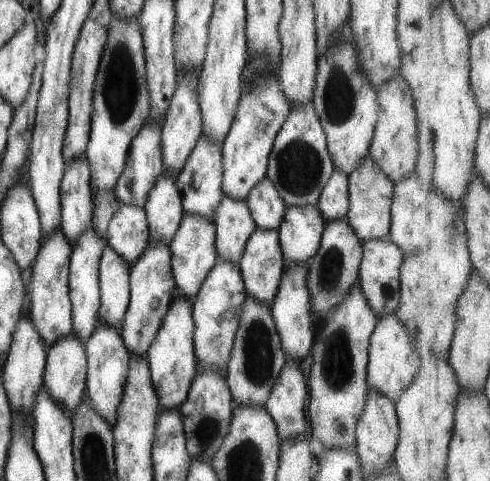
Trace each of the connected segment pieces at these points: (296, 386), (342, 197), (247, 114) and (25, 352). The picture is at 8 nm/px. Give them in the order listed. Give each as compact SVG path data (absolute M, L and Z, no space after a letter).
M286 359L264 406L275 423L280 442L295 438L305 431L305 398L307 386L299 364Z
M333 168L329 180L323 185L316 207L324 224L346 216L348 209L347 180L348 176L339 174L339 170Z
M247 58L241 73L239 102L233 114L233 122L222 142L222 196L245 200L249 190L265 176L269 151L288 110L289 102L283 96L283 90L279 88L279 80L277 75L273 74L273 66L269 62L265 62L265 66L251 66L251 60Z
M29 315L20 316L15 324L15 330L11 334L11 344L7 348L7 356L5 356L1 373L1 386L5 390L10 412L25 412L32 416L31 406L37 398L39 386L42 385L45 354L46 348L43 346L43 340L39 338L33 322L29 320Z

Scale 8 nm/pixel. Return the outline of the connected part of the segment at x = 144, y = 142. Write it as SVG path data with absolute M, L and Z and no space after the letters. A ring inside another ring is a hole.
M160 122L145 124L145 126L139 129L139 132L133 137L133 140L131 140L129 152L127 152L127 160L125 160L125 166L123 166L123 172L117 178L115 186L113 186L113 194L115 194L117 202L129 204L129 206L137 206L137 208L144 210L145 206L143 204L145 204L145 198L147 198L153 182L161 174L162 162L159 146L161 126L162 123Z

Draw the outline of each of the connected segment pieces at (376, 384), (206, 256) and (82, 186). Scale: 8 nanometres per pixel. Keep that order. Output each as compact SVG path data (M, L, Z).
M395 312L376 318L374 328L373 334L369 337L366 386L369 390L375 390L375 394L383 394L395 402L399 394L409 386L409 382L417 372L417 365L423 364L423 358L415 352L409 332L397 320Z
M182 214L181 222L175 230L171 242L169 242L169 252L171 252L171 278L175 282L174 297L189 298L193 300L203 278L216 263L215 260L215 225L207 218L199 218L193 214Z
M86 156L73 158L65 164L65 172L59 183L60 229L71 246L90 225L89 178L91 176Z

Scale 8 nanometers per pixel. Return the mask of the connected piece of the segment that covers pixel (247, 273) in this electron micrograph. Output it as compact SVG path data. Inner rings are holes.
M255 228L253 234L245 240L238 266L246 296L255 298L255 302L265 302L269 308L277 294L283 272L283 258L277 236L277 229Z

